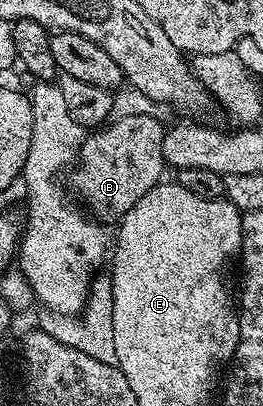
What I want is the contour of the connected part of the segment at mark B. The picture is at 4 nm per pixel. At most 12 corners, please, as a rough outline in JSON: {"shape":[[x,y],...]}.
{"shape":[[152,114],[85,137],[71,189],[93,219],[119,223],[166,171]]}

